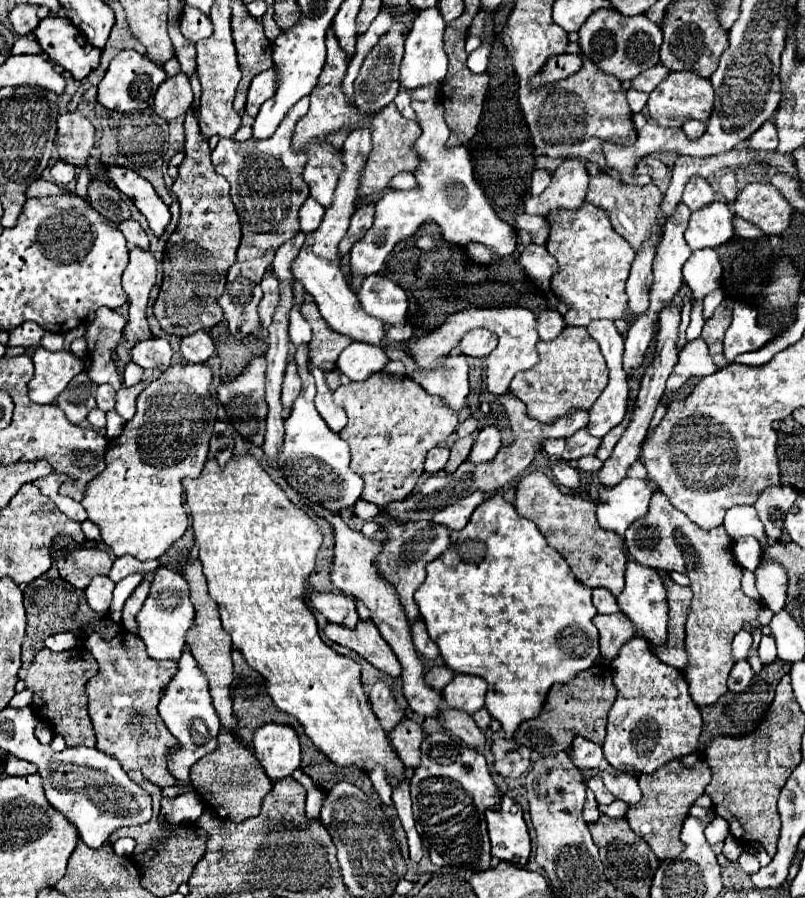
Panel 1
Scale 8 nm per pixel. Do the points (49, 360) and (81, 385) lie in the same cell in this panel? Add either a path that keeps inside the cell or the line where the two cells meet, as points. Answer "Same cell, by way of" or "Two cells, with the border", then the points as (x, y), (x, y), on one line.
Two cells, with the border (55, 403), (57, 397), (65, 390), (65, 387), (68, 387), (68, 384), (71, 382), (71, 379), (79, 375), (79, 373), (84, 372)

